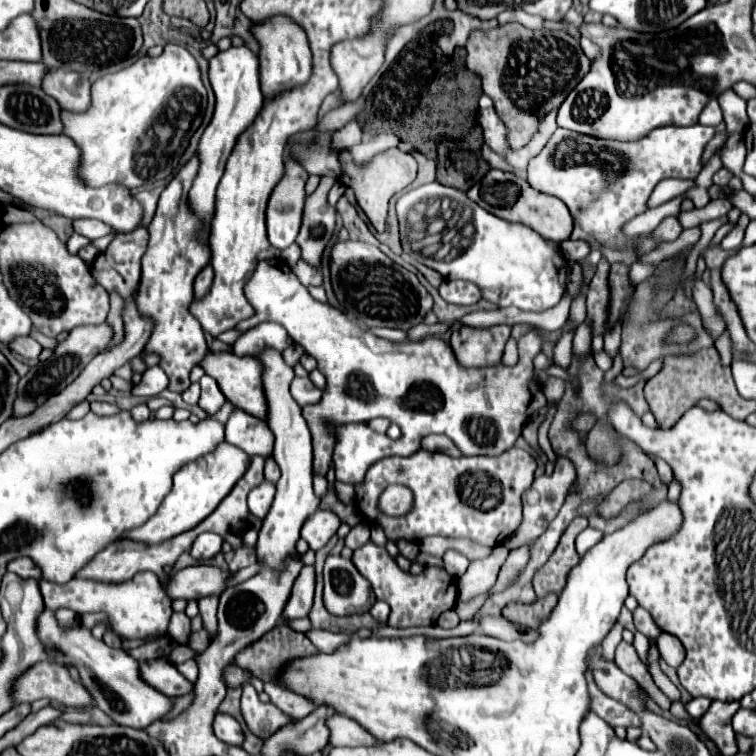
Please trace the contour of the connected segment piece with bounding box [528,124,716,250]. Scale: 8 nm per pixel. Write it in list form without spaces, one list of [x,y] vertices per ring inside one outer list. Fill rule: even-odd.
[[[694,124],[688,128],[662,126],[662,128],[652,130],[648,136],[640,140],[618,142],[618,140],[602,140],[602,138],[558,128],[548,140],[548,144],[544,146],[544,150],[530,160],[528,184],[540,192],[560,198],[568,206],[574,222],[586,234],[594,236],[602,248],[624,250],[628,244],[628,236],[622,230],[624,222],[630,222],[634,216],[648,210],[648,198],[660,180],[664,178],[694,180],[702,170],[702,154],[706,150],[706,144],[714,138],[714,134],[716,134],[716,128],[700,126],[700,124]]]

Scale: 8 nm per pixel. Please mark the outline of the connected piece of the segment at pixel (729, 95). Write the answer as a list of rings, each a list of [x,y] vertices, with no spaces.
[[[726,90],[718,96],[718,102],[724,112],[724,122],[726,122],[728,134],[744,132],[750,124],[750,118],[746,114],[746,100],[742,100],[734,90]]]

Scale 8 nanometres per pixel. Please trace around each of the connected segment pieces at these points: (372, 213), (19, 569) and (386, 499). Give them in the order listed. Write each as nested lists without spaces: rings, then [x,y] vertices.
[[[390,148],[382,154],[378,154],[368,166],[364,168],[356,168],[352,164],[352,158],[348,154],[348,150],[340,152],[340,162],[342,162],[342,176],[340,182],[344,186],[350,186],[356,192],[356,200],[360,204],[360,208],[364,210],[364,214],[368,216],[368,220],[372,222],[372,226],[376,228],[376,232],[384,232],[386,228],[386,214],[388,214],[388,200],[398,194],[400,190],[404,190],[408,184],[414,182],[416,178],[416,160],[412,154],[402,152],[400,148]]]
[[[16,558],[8,564],[8,570],[18,574],[20,578],[28,580],[28,578],[34,578],[34,580],[40,580],[42,578],[42,572],[40,568],[32,562],[32,558]]]
[[[399,484],[389,485],[380,496],[380,510],[388,516],[406,514],[412,508],[412,492]]]

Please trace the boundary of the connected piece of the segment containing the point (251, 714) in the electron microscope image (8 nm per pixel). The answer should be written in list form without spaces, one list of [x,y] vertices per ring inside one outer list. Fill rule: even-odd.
[[[246,684],[242,690],[242,714],[248,728],[260,738],[272,736],[280,726],[290,722],[290,718],[284,712],[276,710],[276,706],[272,706],[270,702],[268,706],[260,702],[258,692],[250,684]]]

